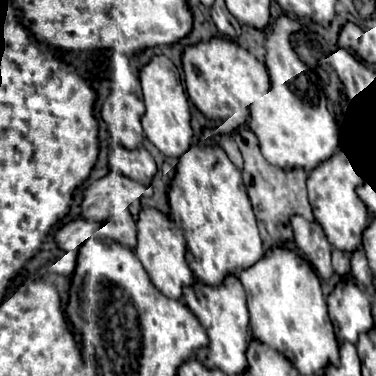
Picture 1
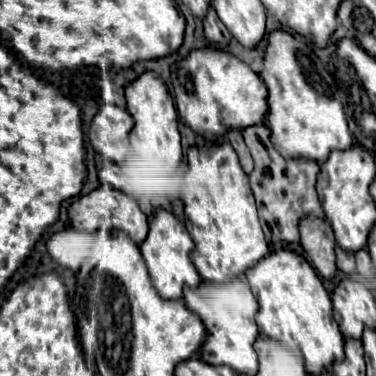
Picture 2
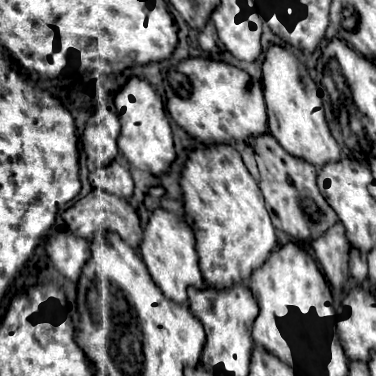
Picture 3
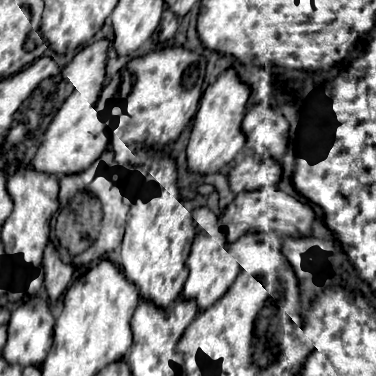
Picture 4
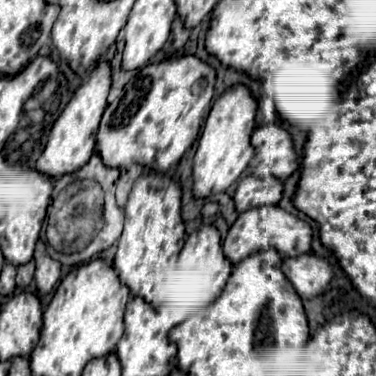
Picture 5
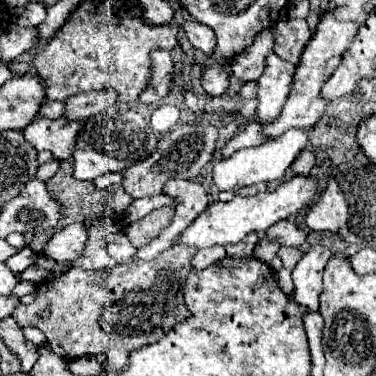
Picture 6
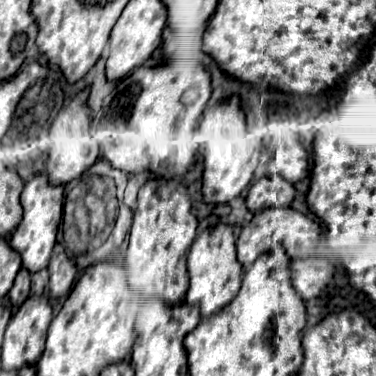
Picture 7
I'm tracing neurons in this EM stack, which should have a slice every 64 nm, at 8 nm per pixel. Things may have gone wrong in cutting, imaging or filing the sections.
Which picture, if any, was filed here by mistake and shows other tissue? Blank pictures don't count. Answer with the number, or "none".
6

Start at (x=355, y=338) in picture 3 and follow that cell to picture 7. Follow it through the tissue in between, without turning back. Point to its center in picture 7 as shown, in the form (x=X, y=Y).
(x=26, y=335)

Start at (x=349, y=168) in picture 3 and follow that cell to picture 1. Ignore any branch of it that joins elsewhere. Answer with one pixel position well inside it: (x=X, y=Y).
(x=331, y=187)

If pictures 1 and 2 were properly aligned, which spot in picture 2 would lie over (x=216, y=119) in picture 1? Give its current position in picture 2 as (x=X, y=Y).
(x=204, y=125)

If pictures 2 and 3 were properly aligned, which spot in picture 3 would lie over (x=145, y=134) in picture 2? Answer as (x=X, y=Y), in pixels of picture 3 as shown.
(x=134, y=130)

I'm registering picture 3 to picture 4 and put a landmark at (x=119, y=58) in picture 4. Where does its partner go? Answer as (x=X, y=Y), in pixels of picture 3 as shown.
(x=253, y=70)

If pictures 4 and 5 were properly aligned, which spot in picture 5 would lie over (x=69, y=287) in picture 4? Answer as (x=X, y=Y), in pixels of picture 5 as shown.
(x=58, y=278)

